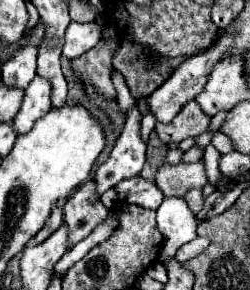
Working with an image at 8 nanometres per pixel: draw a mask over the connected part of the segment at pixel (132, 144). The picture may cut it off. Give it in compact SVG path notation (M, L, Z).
M133 107L129 111L123 133L117 139L109 159L93 175L93 181L97 187L95 187L95 197L91 197L89 203L95 203L117 181L137 177L141 173L143 163L145 163L147 145L139 137L139 127L141 127L141 117L139 117L137 107Z

